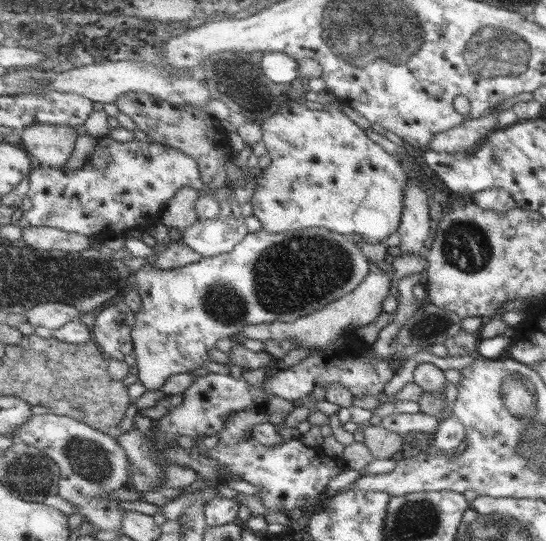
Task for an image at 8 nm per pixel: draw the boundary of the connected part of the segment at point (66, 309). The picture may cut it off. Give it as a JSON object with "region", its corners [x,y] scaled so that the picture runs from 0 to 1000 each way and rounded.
{"region":[[[106,558],[70,564],[49,579],[55,599],[99,612],[119,606],[128,593],[150,590],[150,580],[143,567]]]}

